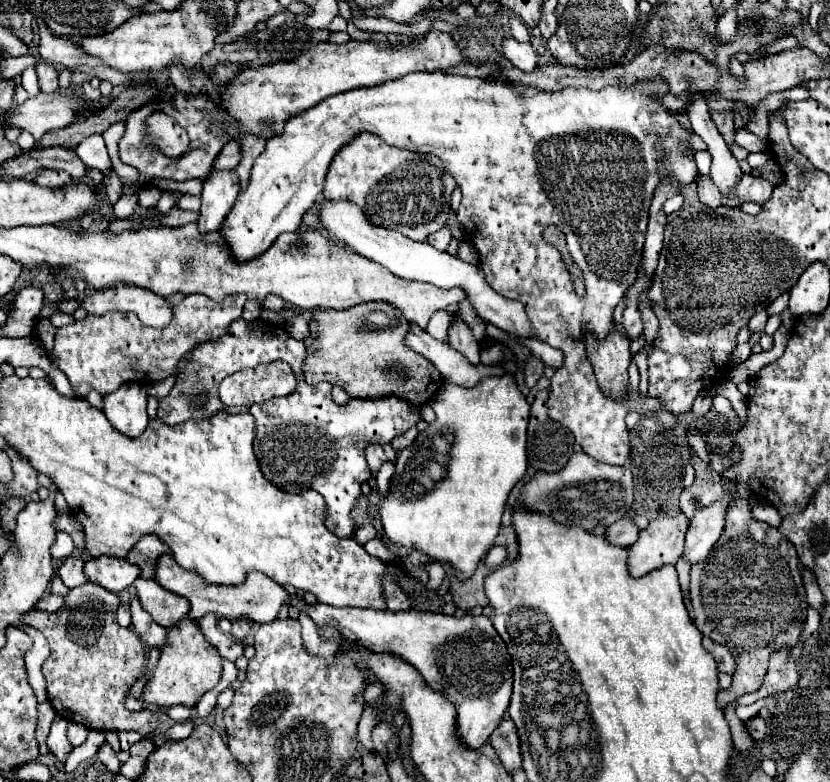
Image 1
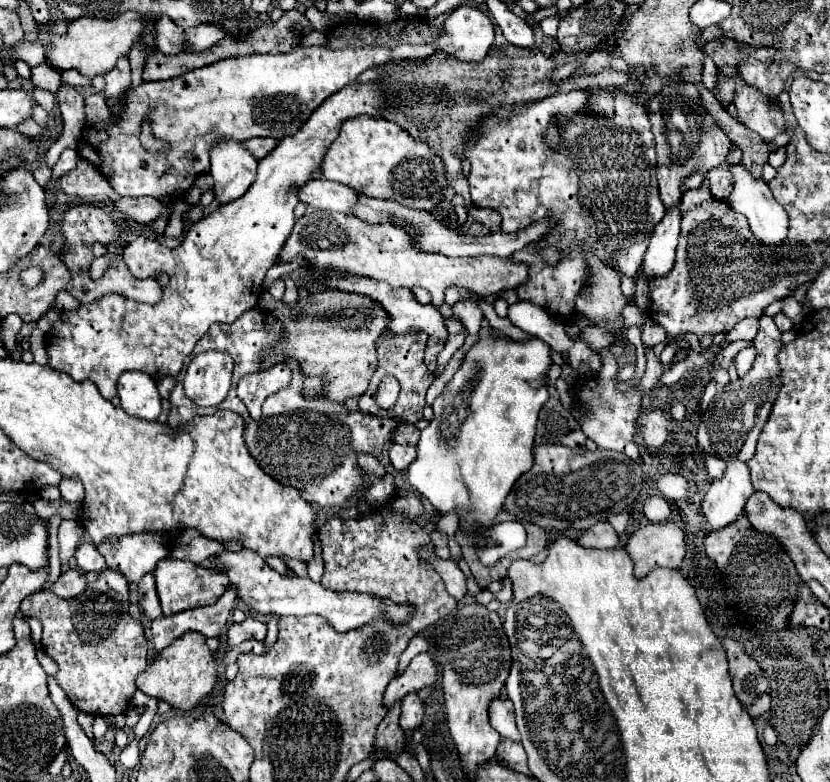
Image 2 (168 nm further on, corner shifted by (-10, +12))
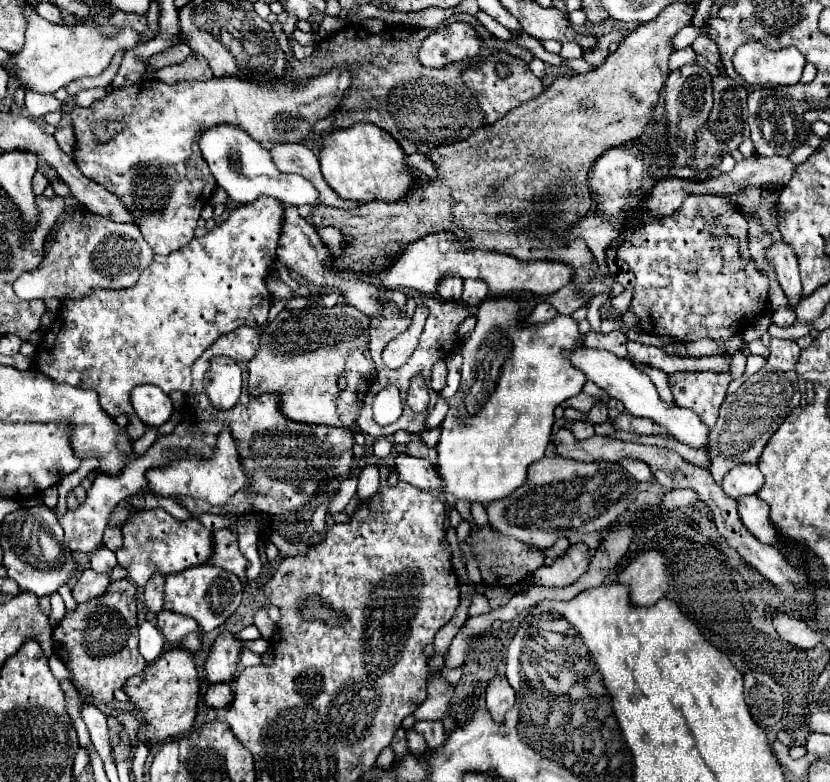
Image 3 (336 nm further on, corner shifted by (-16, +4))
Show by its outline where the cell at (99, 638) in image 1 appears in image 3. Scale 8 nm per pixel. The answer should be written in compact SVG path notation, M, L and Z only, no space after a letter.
M130 580L112 582L106 592L84 604L64 618L52 630L54 654L72 672L76 688L86 688L92 698L80 694L84 704L104 706L116 702L114 690L124 688L124 682L146 668L144 658L138 654L138 622L136 622L136 588Z

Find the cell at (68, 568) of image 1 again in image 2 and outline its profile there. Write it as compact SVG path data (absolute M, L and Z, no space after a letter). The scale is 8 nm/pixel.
M82 542L82 544L76 548L76 554L74 554L74 556L76 556L78 566L80 566L82 570L86 570L86 572L100 572L100 570L106 568L104 558L102 558L100 552L96 550L96 546L90 544L90 542Z

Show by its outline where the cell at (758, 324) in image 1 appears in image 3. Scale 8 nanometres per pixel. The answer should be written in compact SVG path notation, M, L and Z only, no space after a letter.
M770 340L770 356L766 362L766 370L770 372L756 372L752 378L732 394L720 406L718 420L708 434L708 458L710 458L710 472L714 480L720 480L740 464L756 464L762 456L766 442L772 434L780 428L788 412L792 412L800 404L800 390L798 390L798 376L792 372L794 362L800 356L800 348L794 340Z

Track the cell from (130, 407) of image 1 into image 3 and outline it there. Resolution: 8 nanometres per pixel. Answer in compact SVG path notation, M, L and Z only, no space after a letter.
M140 384L130 392L130 402L134 406L136 416L146 424L146 426L162 426L170 414L172 414L172 402L170 398L152 384Z

